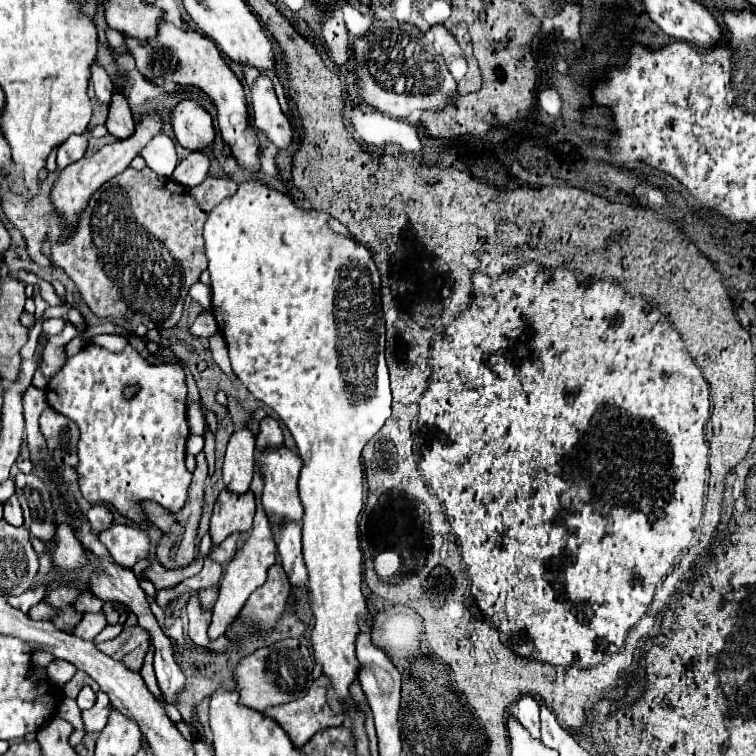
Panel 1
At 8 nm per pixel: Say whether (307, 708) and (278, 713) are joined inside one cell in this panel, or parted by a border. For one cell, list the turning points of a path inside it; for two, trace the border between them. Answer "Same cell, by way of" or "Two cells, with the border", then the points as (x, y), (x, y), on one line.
Same cell, by way of (293, 719)

